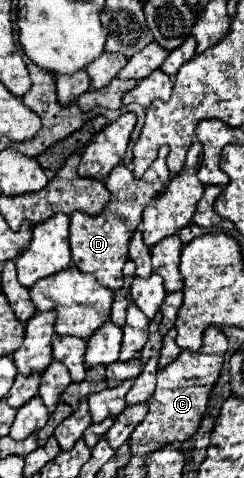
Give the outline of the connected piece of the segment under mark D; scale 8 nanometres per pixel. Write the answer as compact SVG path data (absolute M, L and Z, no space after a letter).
M165 155L157 157L153 167L157 165L157 175L153 179L135 179L133 171L127 169L125 165L117 165L113 173L109 173L105 185L111 193L109 203L105 209L97 215L89 213L73 213L71 215L71 257L73 263L79 271L83 273L93 273L99 281L99 285L105 285L109 289L119 289L123 287L123 263L127 261L127 245L141 223L141 213L147 205L151 205L157 195L167 187L169 183L169 169L165 165Z

